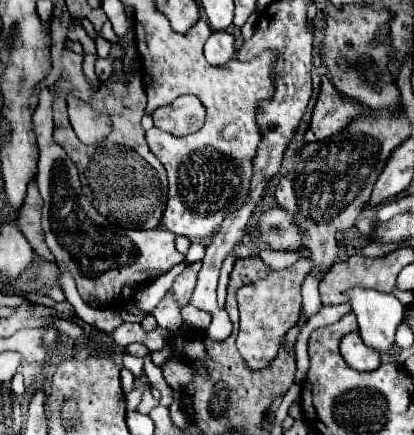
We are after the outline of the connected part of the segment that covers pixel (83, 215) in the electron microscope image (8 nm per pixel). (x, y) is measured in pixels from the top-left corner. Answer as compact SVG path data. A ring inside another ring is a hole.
M55 84L45 86L39 92L39 102L33 114L37 144L39 144L39 170L37 184L43 198L41 226L49 250L63 260L63 266L71 272L81 298L99 298L111 302L117 298L117 290L125 284L137 288L153 282L157 276L169 272L175 264L183 262L183 254L175 250L175 234L163 228L159 230L125 230L113 226L103 218L87 200L81 188L79 170L69 160L65 150L53 140L53 112L51 104L55 98Z

